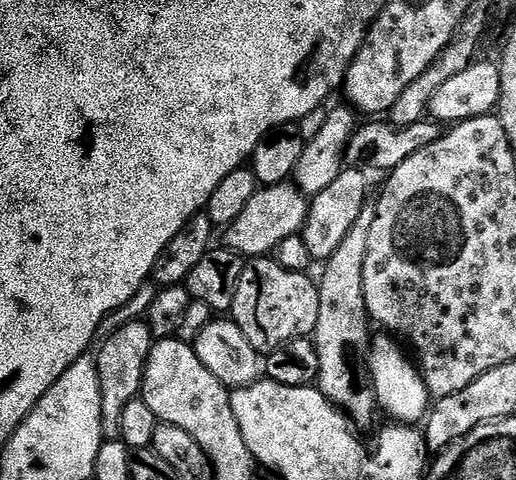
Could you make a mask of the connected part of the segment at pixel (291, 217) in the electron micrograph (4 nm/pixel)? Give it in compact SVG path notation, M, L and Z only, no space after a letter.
M293 182L258 187L255 198L247 202L243 214L224 229L224 247L230 252L238 252L242 258L265 258L276 253L283 238L296 236L304 229L310 203L310 197Z

